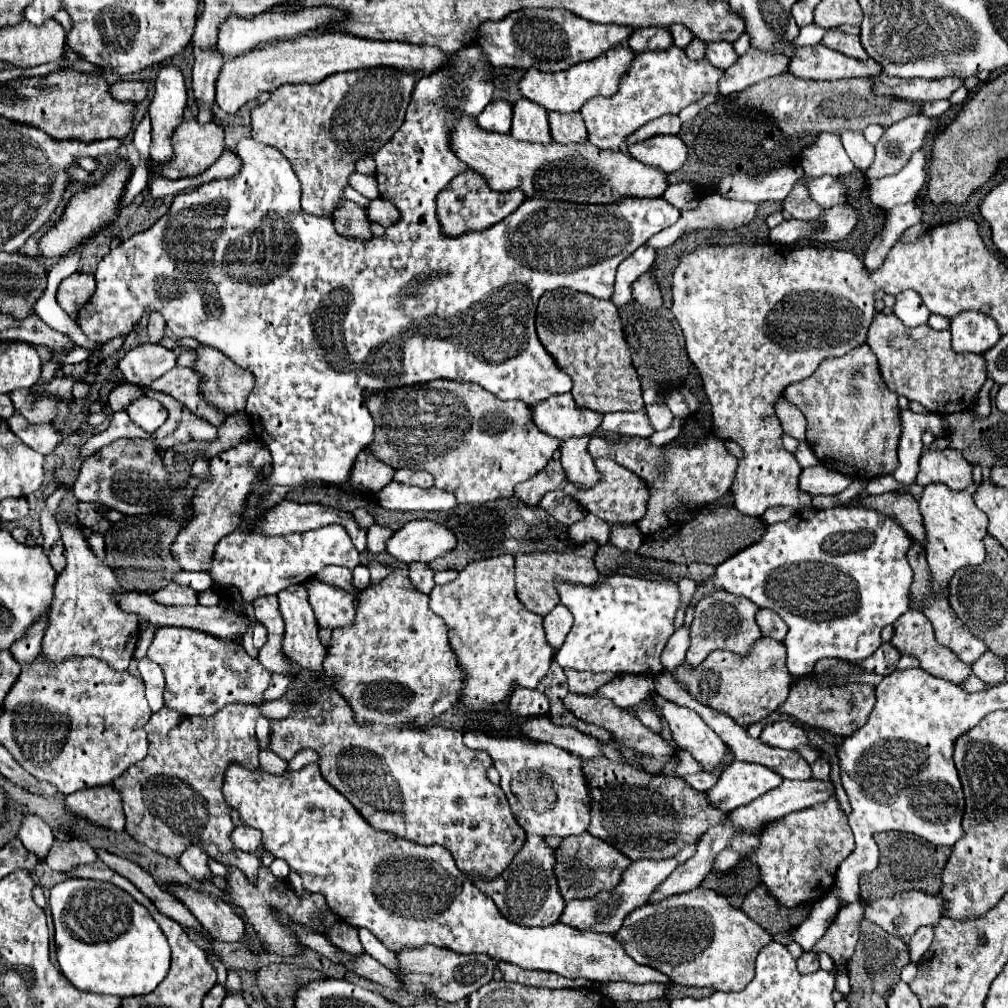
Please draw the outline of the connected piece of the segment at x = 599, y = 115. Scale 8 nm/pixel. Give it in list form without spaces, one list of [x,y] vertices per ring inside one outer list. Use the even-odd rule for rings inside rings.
[[[676,46],[664,52],[636,54],[614,96],[592,98],[582,106],[580,114],[588,128],[588,140],[602,150],[622,150],[626,138],[646,122],[662,114],[678,114],[684,106],[700,100],[704,94],[718,94],[718,80],[722,74],[722,70],[710,66],[706,60],[688,60],[684,50]]]

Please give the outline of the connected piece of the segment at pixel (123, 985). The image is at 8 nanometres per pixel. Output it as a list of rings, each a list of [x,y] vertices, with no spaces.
[[[68,878],[50,890],[50,910],[56,926],[56,956],[62,974],[82,992],[138,996],[152,992],[170,968],[170,946],[156,920],[122,888],[84,878]]]

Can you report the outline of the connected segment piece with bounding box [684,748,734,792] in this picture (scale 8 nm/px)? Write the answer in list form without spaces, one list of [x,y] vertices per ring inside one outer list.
[[[730,748],[726,750],[726,756],[724,756],[724,760],[712,770],[712,772],[698,772],[698,774],[688,774],[688,776],[684,776],[684,780],[692,786],[692,788],[696,788],[696,790],[702,790],[702,792],[706,792],[710,786],[714,786],[716,782],[718,782],[718,778],[720,778],[720,774],[732,764],[732,760],[734,760],[734,754],[730,752]]]

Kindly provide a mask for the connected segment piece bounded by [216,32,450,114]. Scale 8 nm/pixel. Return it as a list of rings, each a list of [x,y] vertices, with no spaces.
[[[314,32],[298,36],[292,40],[280,40],[266,44],[258,50],[242,54],[234,60],[226,60],[218,80],[216,80],[216,104],[228,112],[236,114],[246,102],[256,100],[262,92],[272,92],[282,84],[316,84],[330,74],[372,68],[372,66],[394,66],[404,72],[430,74],[446,64],[450,54],[440,52],[434,46],[416,46],[406,42],[378,42],[350,36],[348,32]]]

